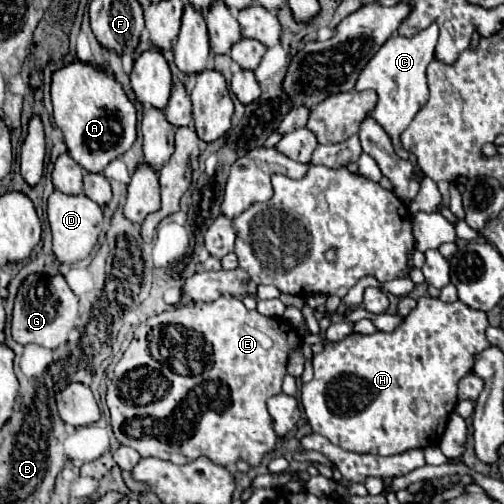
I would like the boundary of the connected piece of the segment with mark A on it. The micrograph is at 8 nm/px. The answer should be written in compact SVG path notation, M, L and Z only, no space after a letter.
M73 62L59 68L51 82L53 118L63 132L69 156L87 172L103 172L105 166L127 152L135 142L135 106L125 96L121 84L107 76L105 70L97 70L83 62Z

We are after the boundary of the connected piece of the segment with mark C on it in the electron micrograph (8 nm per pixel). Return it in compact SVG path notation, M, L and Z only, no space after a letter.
M435 22L411 38L393 34L379 48L379 52L367 62L367 66L361 70L359 80L355 84L355 90L375 90L379 94L379 102L371 112L371 118L379 122L379 126L389 134L395 154L399 154L399 157L404 160L409 158L409 152L403 150L401 146L401 134L429 98L425 70L435 56L437 38L439 38L439 26Z

